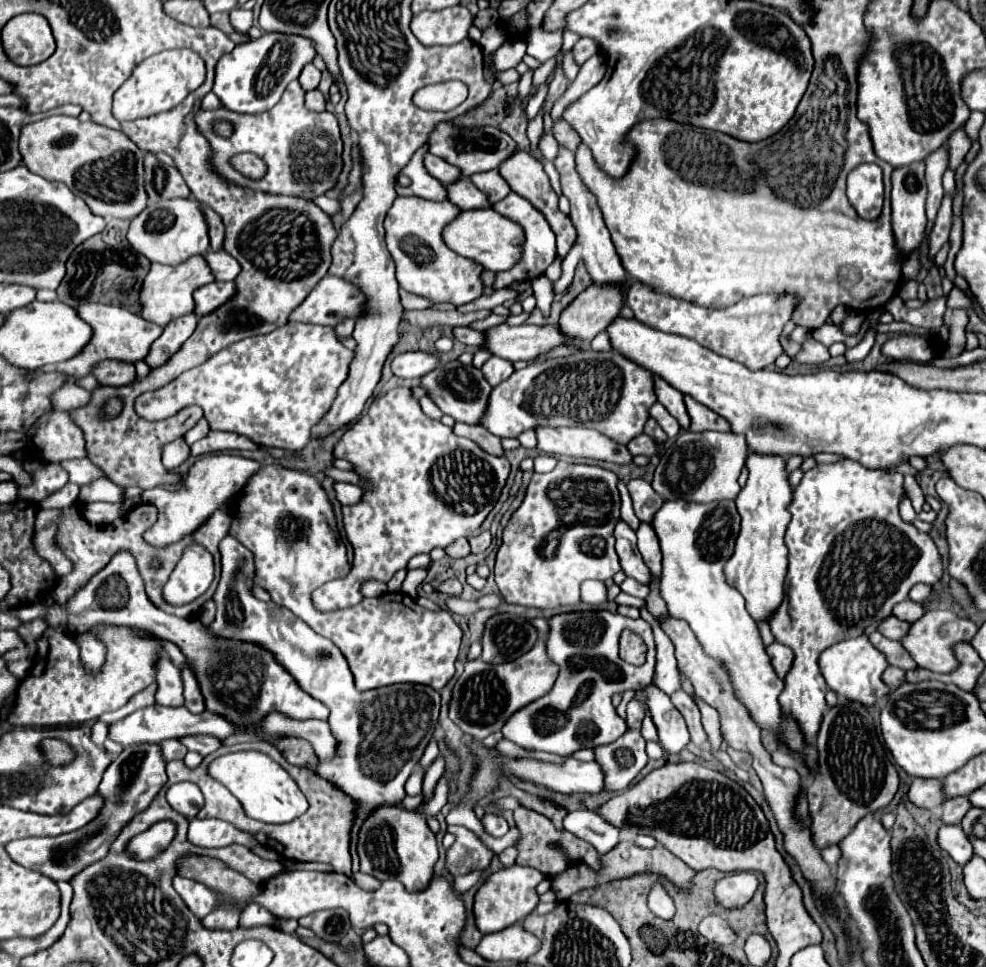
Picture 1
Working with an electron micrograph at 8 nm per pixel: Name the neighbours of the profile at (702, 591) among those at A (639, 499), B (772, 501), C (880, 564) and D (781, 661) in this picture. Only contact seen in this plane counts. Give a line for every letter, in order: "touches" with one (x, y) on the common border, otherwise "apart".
A: touches (656, 512)
B: touches (733, 586)
C: touches (791, 716)
D: touches (772, 665)

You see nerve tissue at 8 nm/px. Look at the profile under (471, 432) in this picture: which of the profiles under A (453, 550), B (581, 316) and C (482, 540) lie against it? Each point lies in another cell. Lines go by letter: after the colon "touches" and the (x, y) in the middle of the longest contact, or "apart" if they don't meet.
A: apart
B: apart
C: apart

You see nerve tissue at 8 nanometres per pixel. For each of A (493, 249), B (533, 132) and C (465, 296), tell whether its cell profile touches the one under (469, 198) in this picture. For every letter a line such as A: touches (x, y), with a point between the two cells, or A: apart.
A: touches (474, 208)
B: apart
C: touches (454, 204)

